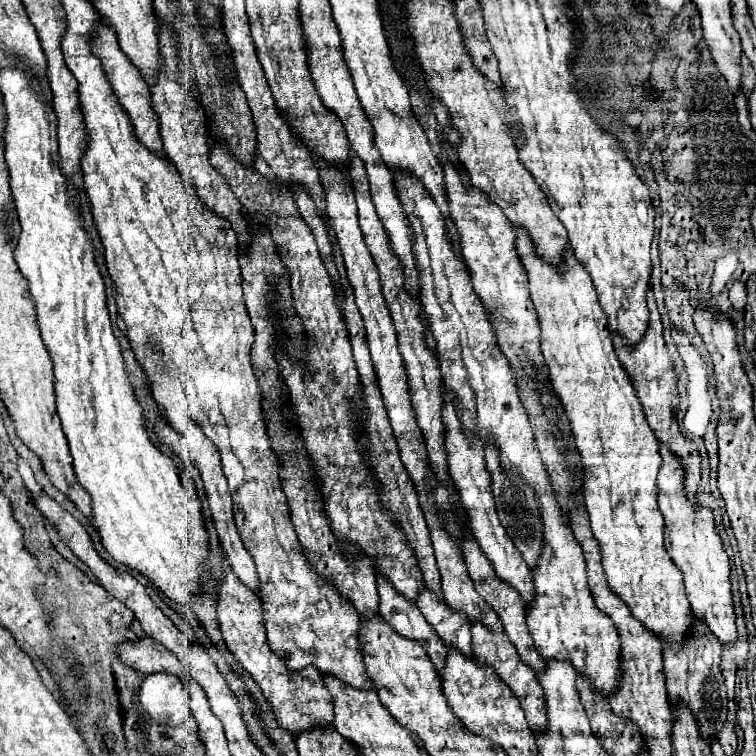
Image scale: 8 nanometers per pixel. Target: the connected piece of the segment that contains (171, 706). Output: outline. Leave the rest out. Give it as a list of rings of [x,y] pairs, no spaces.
[[[154,673],[140,685],[140,703],[160,725],[182,725],[190,715],[188,691],[178,675]]]

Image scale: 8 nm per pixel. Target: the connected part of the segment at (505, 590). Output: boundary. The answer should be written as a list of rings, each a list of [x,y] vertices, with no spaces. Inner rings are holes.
[[[472,535],[468,537],[468,541],[462,543],[462,547],[464,547],[464,561],[466,561],[468,573],[470,573],[472,581],[474,581],[476,593],[480,593],[480,597],[496,611],[496,615],[500,617],[500,621],[502,621],[502,625],[504,625],[504,631],[506,631],[508,639],[510,639],[512,645],[518,649],[520,659],[522,659],[534,673],[540,671],[540,669],[544,667],[544,661],[542,661],[540,655],[536,653],[534,643],[532,643],[532,637],[530,637],[530,633],[528,633],[528,627],[526,627],[526,613],[524,613],[524,605],[522,605],[522,599],[520,599],[518,591],[512,589],[510,585],[502,583],[502,581],[496,577],[496,573],[494,573],[490,561],[484,557],[484,553],[480,551],[480,547],[478,547],[478,543],[474,541]]]

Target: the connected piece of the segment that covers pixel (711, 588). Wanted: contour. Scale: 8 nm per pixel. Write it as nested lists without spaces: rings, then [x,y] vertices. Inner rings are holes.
[[[660,445],[662,455],[662,467],[658,473],[658,507],[664,515],[664,545],[674,561],[674,565],[684,575],[686,595],[692,605],[692,613],[704,621],[704,625],[710,629],[712,635],[722,643],[722,647],[732,647],[738,639],[736,625],[734,625],[734,607],[732,607],[732,593],[730,593],[730,563],[728,555],[722,549],[722,541],[718,531],[714,529],[712,511],[704,505],[692,507],[684,493],[684,473],[680,467],[680,461],[666,449],[666,445]]]

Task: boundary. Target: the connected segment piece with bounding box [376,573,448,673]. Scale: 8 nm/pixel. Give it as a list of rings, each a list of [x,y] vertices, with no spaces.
[[[376,573],[376,583],[378,583],[378,593],[380,593],[380,615],[392,625],[392,629],[396,629],[396,633],[412,641],[418,641],[426,649],[436,671],[440,673],[440,669],[444,669],[444,653],[448,649],[430,629],[420,609],[408,599],[404,599],[392,587],[392,583],[384,579],[380,573]]]

